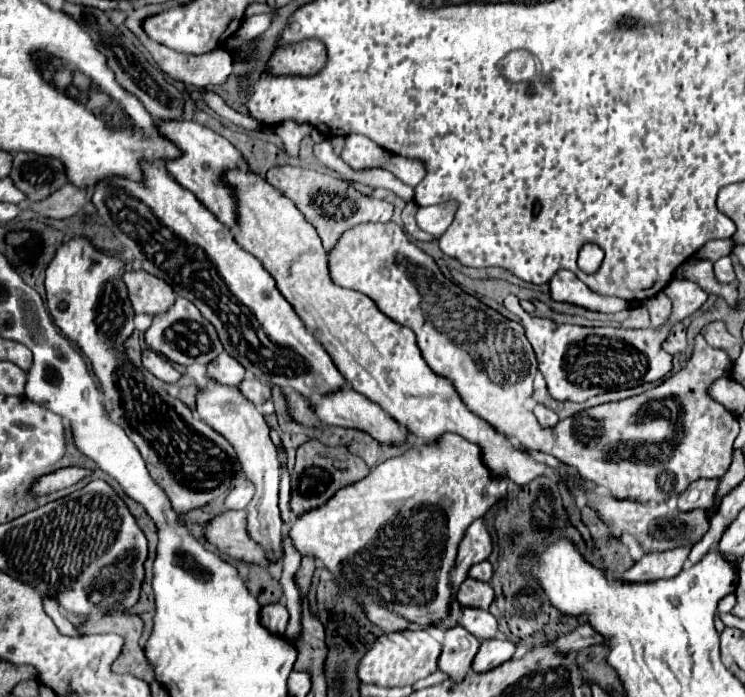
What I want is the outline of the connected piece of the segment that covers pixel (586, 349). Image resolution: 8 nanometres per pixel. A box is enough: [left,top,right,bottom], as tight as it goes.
[504,295,672,403]

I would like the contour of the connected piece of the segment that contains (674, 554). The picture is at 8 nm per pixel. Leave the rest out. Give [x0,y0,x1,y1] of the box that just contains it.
[622,547,690,581]

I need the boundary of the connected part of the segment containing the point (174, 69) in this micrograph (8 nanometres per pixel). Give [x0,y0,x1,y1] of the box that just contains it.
[156,43,232,89]

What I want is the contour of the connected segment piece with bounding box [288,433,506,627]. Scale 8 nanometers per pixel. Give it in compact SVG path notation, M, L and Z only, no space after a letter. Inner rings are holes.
M444 433L432 443L410 447L404 455L372 467L364 479L342 487L324 505L294 517L288 535L302 557L320 559L342 587L356 591L356 595L368 595L376 603L378 599L386 599L400 615L426 627L448 613L446 577L464 531L504 495L506 479L504 475L492 475L482 459L480 447L456 433ZM392 579L404 581L404 587L396 589L402 591L400 595L390 593L394 591Z

